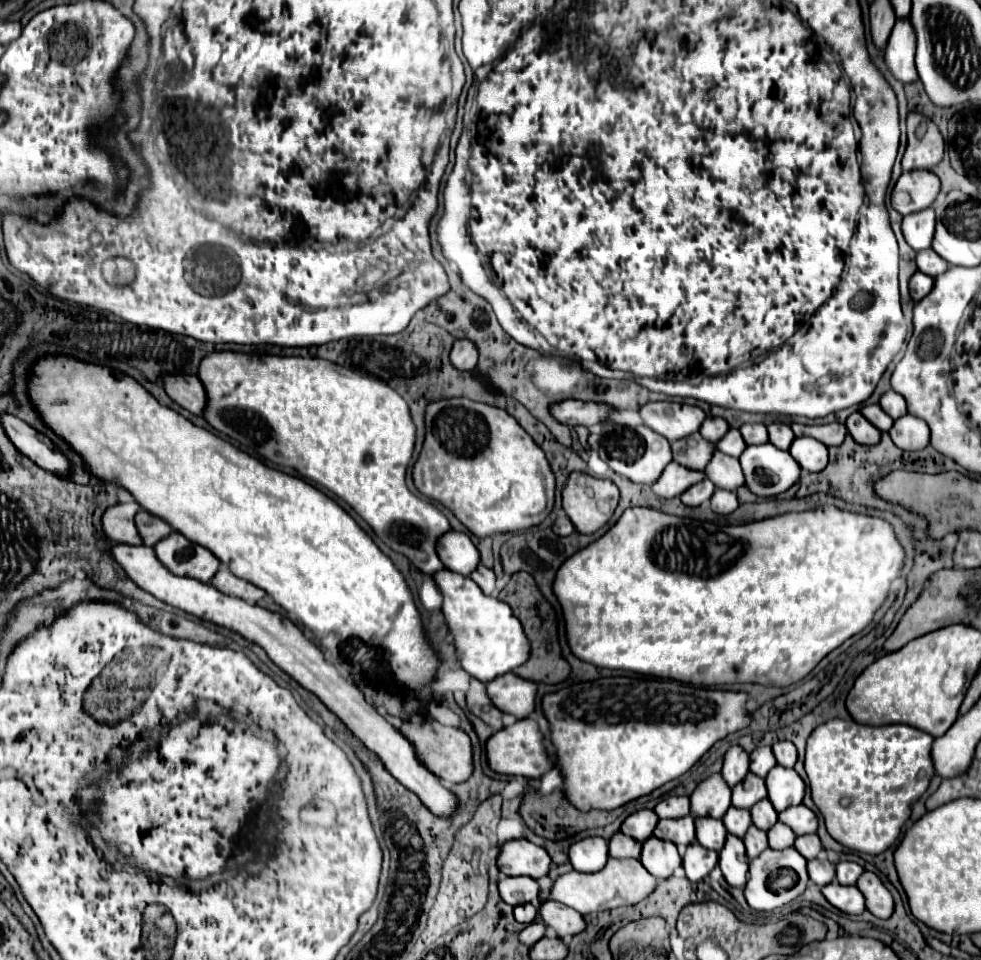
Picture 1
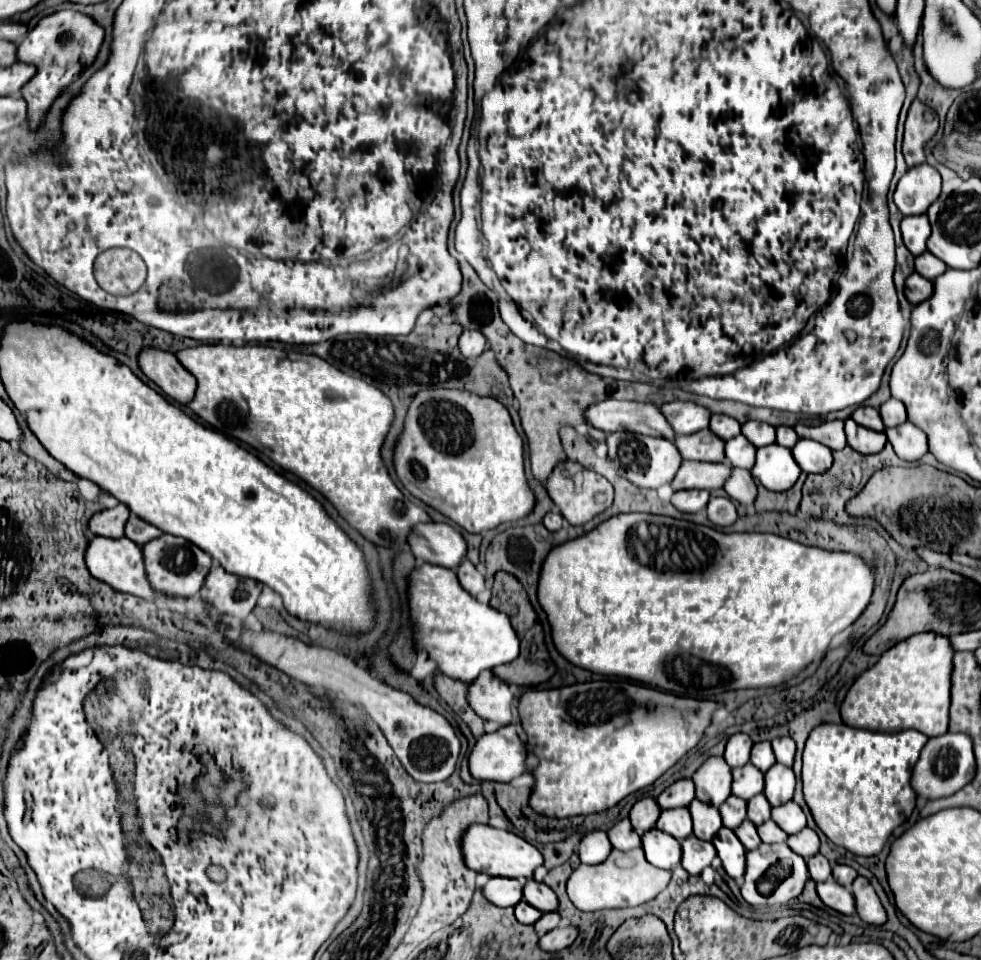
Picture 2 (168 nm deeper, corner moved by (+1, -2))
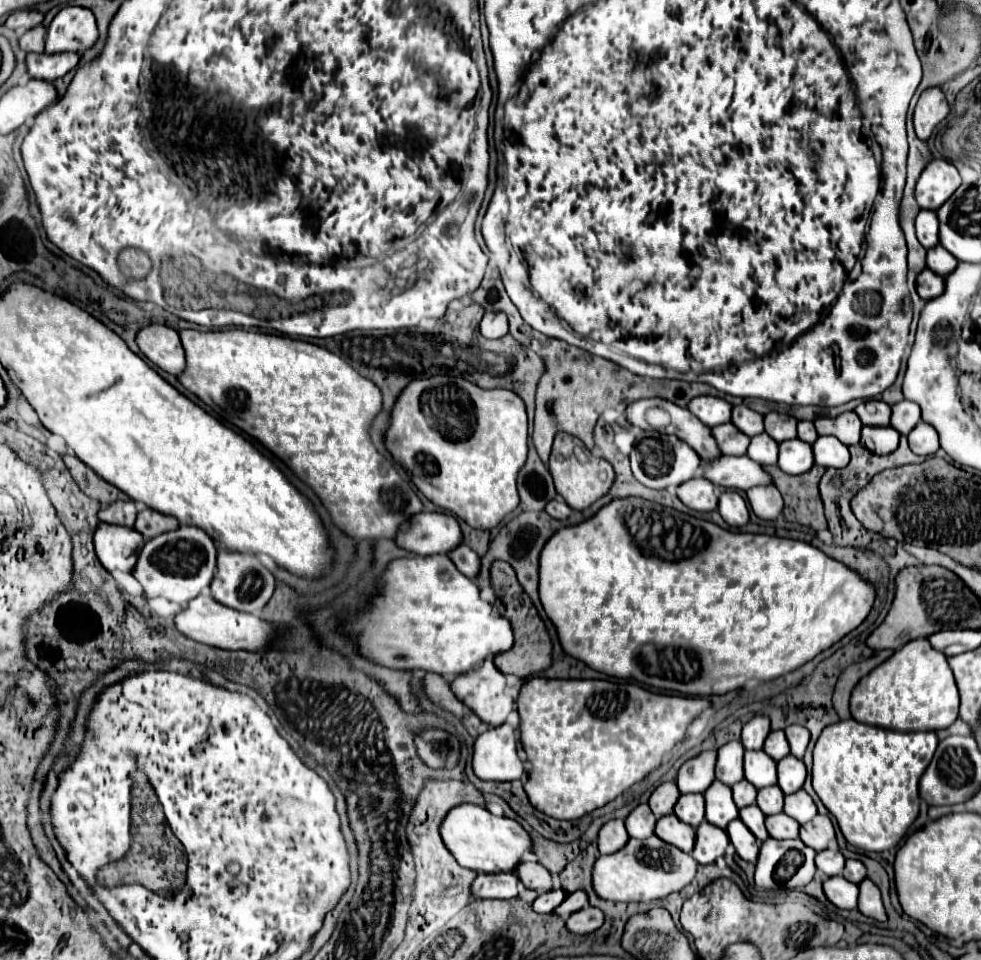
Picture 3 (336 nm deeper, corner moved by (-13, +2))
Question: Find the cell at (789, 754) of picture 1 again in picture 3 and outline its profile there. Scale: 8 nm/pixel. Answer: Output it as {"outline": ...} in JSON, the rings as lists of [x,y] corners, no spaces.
{"outline":[[[790,725],[784,729],[786,733],[786,739],[790,743],[790,751],[794,757],[802,759],[804,757],[804,751],[808,747],[808,741],[810,741],[810,731],[802,725]]]}

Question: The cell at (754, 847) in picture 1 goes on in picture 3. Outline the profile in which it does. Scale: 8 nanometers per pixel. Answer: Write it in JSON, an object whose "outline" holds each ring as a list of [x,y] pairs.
{"outline":[[[748,805],[746,809],[740,809],[740,819],[756,835],[758,841],[768,839],[768,833],[764,827],[764,813],[758,809],[758,805]]]}

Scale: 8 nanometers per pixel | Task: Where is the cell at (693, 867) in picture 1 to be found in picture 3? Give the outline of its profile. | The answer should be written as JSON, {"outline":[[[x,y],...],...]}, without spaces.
{"outline":[[[702,821],[702,825],[696,829],[696,845],[692,855],[700,865],[708,865],[724,855],[728,843],[730,839],[724,829],[718,829],[716,825]]]}

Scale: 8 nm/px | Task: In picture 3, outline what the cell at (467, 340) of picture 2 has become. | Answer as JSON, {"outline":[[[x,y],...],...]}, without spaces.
{"outline":[[[486,313],[480,323],[480,333],[488,339],[498,339],[508,333],[506,313]]]}

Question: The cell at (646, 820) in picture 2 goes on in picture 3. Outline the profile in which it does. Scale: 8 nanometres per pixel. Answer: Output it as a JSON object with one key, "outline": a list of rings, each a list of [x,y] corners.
{"outline":[[[668,781],[668,783],[662,783],[654,789],[654,793],[650,795],[650,809],[656,817],[664,817],[664,815],[670,815],[676,801],[678,801],[680,793],[678,793],[678,787],[674,781]]]}

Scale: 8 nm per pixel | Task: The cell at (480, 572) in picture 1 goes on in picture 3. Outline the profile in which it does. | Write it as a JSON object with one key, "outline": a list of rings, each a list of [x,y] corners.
{"outline":[[[458,545],[458,549],[452,549],[448,553],[450,561],[456,565],[456,569],[460,573],[464,573],[470,579],[476,579],[478,571],[480,571],[480,557],[466,545]]]}

